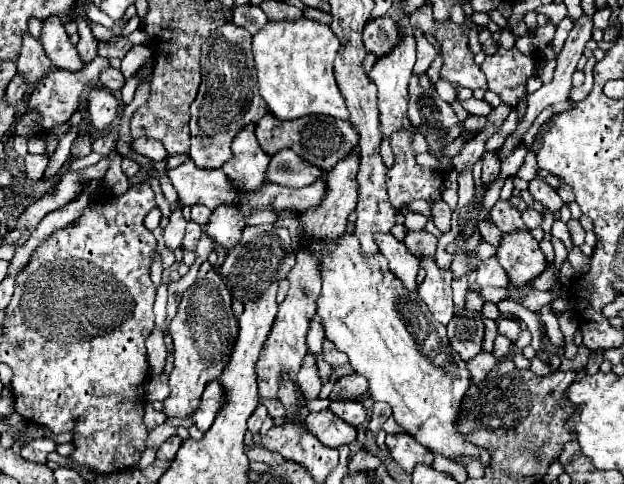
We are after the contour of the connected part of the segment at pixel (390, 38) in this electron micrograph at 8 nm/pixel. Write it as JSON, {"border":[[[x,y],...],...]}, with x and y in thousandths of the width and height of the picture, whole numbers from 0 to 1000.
{"border":[[[625,33],[603,37],[587,50],[580,66],[580,83],[587,91],[587,112],[599,112],[603,120],[612,120],[625,112],[641,83],[638,50]]]}

